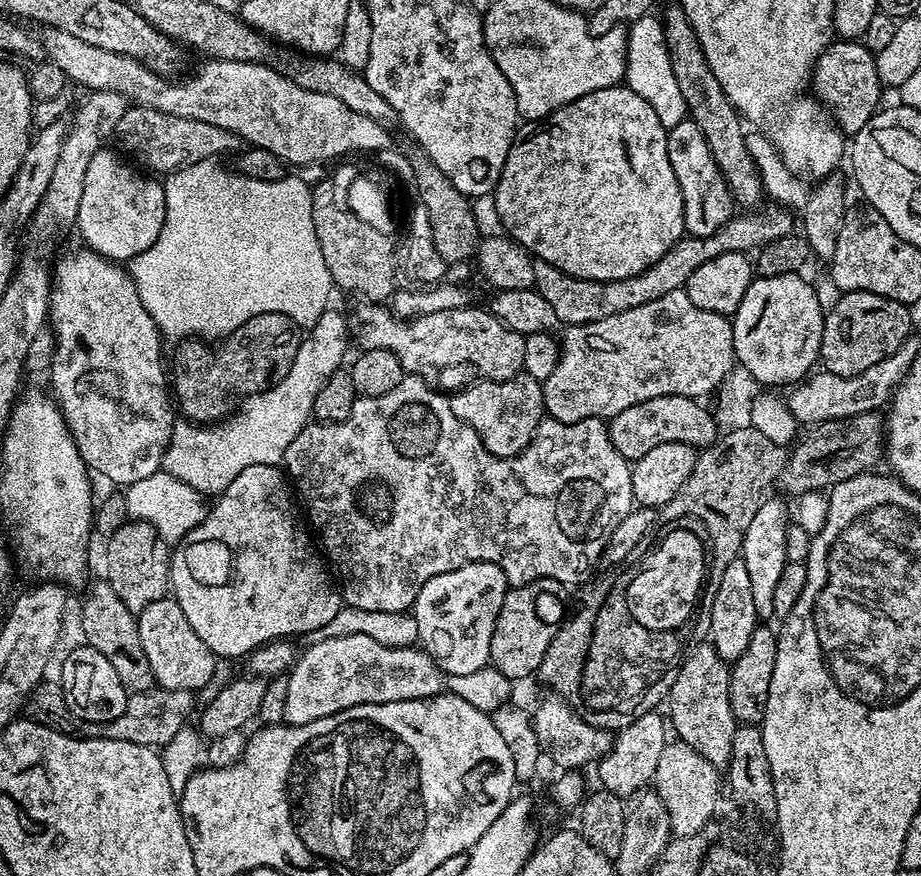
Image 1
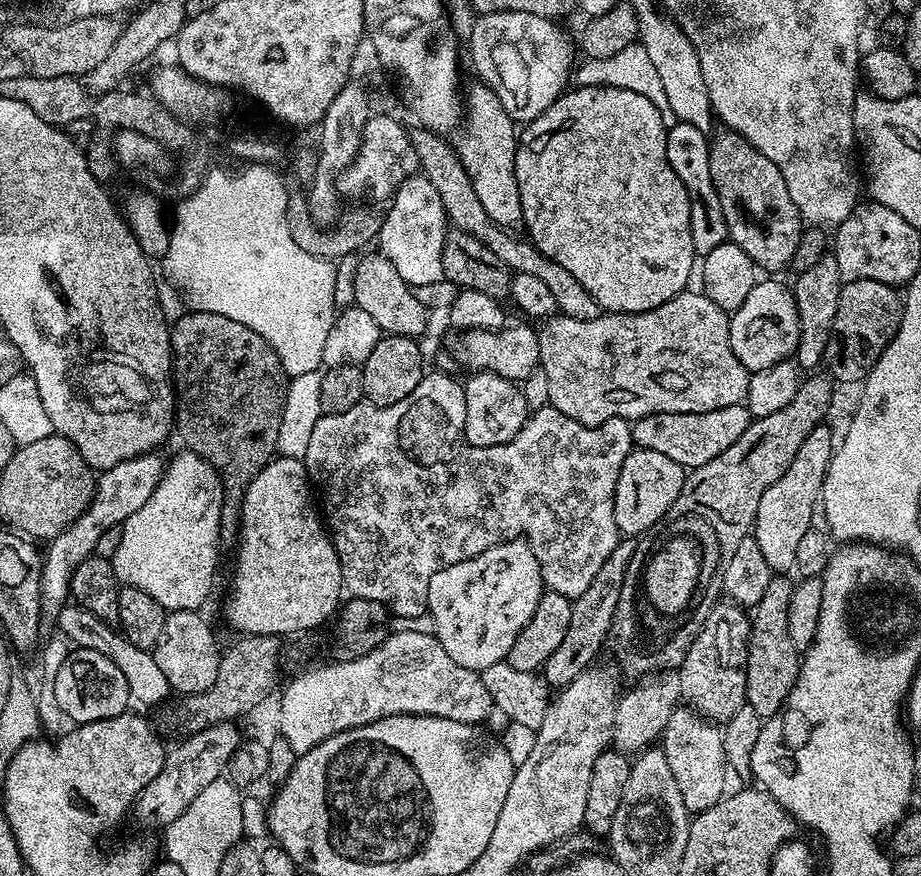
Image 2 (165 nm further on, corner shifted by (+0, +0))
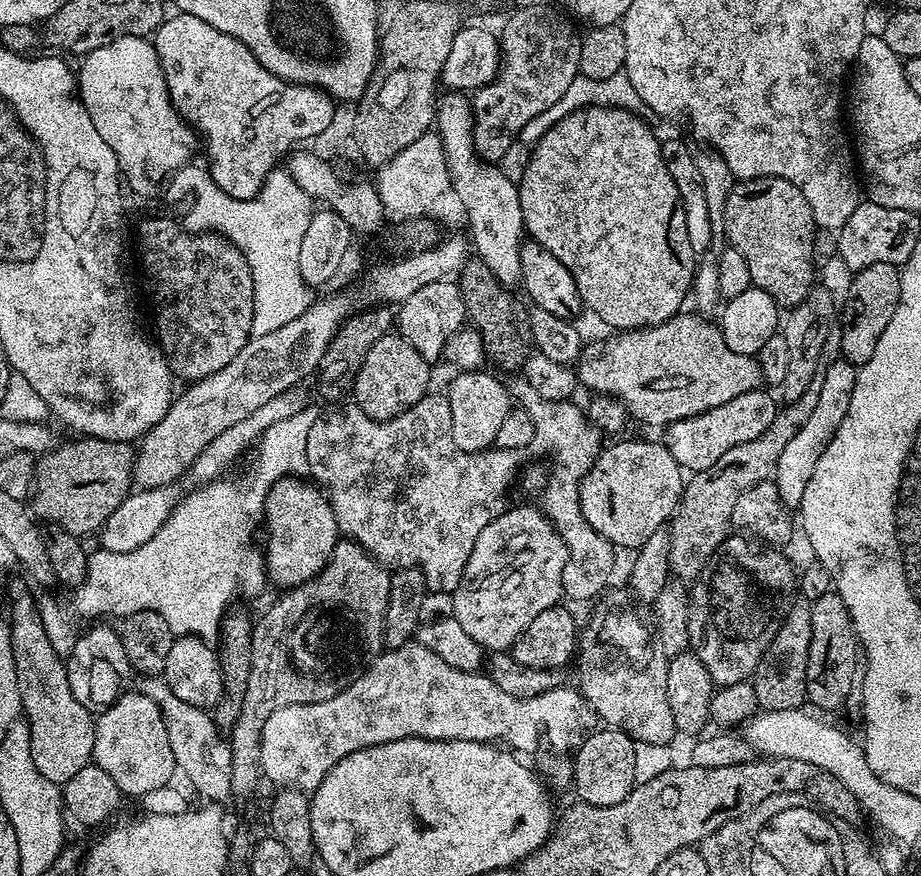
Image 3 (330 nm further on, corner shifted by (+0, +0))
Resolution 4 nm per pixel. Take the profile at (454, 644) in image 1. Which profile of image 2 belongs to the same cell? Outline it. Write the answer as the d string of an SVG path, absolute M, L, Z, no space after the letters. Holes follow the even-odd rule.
M517 538L490 546L474 558L438 570L438 574L430 578L426 612L433 618L434 635L442 650L446 650L458 666L482 673L488 666L507 661L514 638L518 638L526 622L534 618L534 610L538 610L538 602L545 590L542 570L538 566L538 558L534 558L534 550L527 540Z

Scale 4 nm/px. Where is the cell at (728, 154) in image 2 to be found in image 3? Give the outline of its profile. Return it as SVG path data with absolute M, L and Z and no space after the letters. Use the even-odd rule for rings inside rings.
M777 176L752 177L733 183L726 198L724 211L725 241L750 266L753 288L766 290L781 309L798 306L814 287L812 279L818 271L814 263L814 234L817 232L810 202L806 202L802 190L786 178Z

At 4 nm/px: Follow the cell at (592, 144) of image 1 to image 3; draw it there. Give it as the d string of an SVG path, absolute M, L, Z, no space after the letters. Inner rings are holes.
M588 107L578 109L562 118L558 123L550 126L540 140L531 149L532 157L524 168L524 173L518 176L520 201L522 202L522 218L524 231L531 239L536 240L574 278L574 286L578 286L578 294L583 307L588 308L604 324L609 324L615 330L629 328L653 328L677 315L685 307L684 299L689 299L692 291L692 278L696 274L698 254L694 246L690 246L690 238L686 234L686 214L682 210L682 198L678 194L678 186L674 186L674 178L670 178L670 170L666 170L666 162L662 162L660 153L661 137L652 133L652 128L635 111L628 111L616 107Z

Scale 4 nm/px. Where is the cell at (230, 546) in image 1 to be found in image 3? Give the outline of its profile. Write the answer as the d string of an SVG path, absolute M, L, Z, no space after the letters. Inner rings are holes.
M284 476L270 486L263 523L266 528L268 524L268 549L262 552L266 576L280 590L296 588L319 576L332 559L336 541L341 539L327 495L315 483L299 476Z

